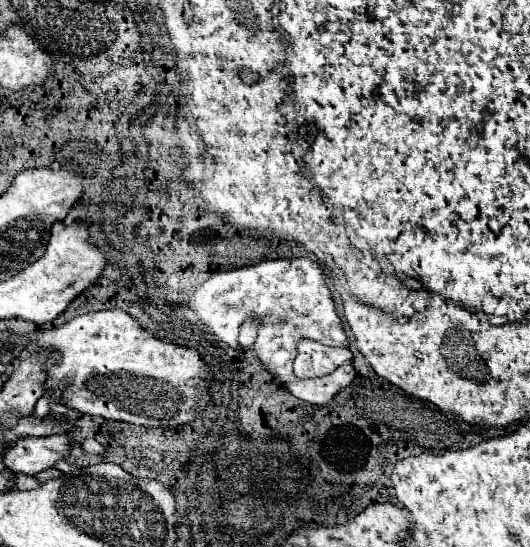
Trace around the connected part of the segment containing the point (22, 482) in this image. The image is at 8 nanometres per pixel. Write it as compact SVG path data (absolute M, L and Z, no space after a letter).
M17 474L15 482L17 482L19 490L35 490L37 486L41 486L41 482L35 476L29 476L29 474Z

